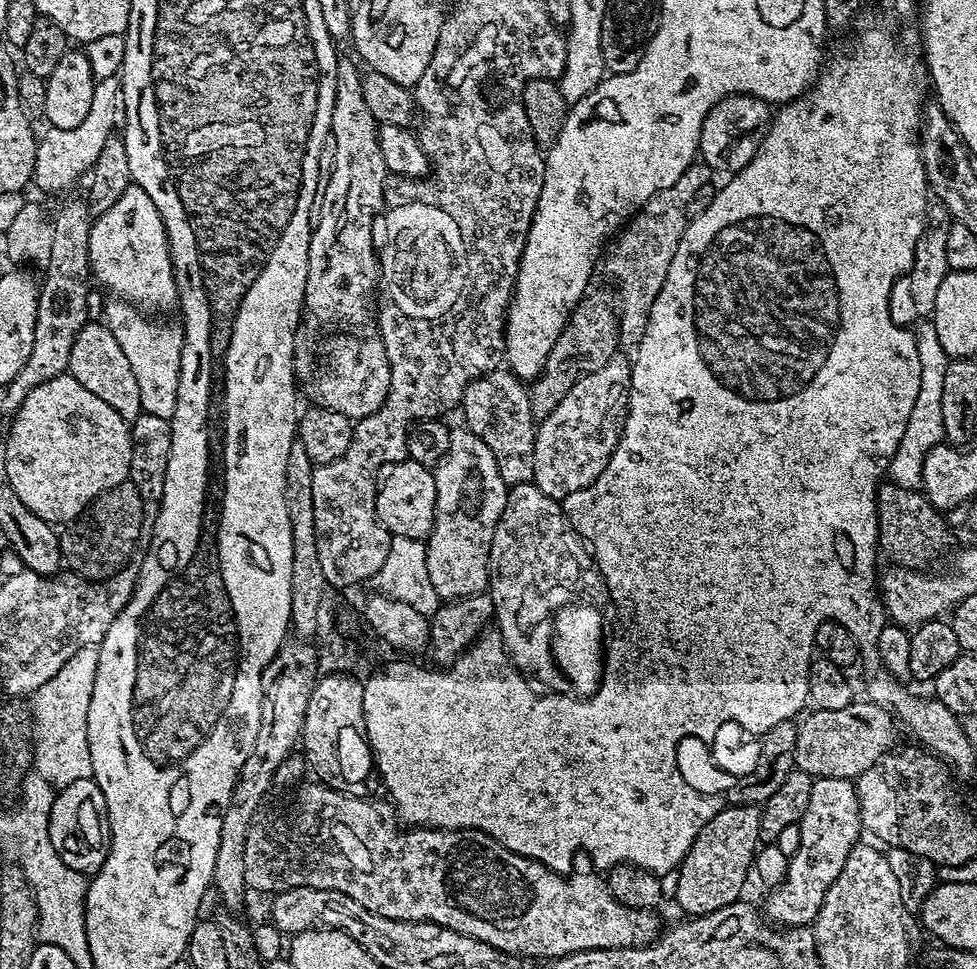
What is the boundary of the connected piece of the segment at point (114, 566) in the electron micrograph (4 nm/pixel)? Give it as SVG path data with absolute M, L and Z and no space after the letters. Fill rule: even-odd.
M125 482L114 486L112 489L102 493L87 511L81 513L59 533L60 537L60 558L66 565L67 571L75 572L76 575L87 580L105 580L118 570L122 570L133 559L132 551L137 551L140 542L140 531L142 530L142 514L144 513L144 503L142 494L138 494L138 486L131 482Z

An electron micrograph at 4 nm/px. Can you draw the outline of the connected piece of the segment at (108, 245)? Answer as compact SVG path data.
M133 182L110 206L110 210L101 213L93 223L90 230L90 242L88 243L88 261L92 267L92 276L100 284L105 284L112 291L113 297L126 300L129 304L136 305L145 314L160 314L156 312L168 312L177 307L176 276L172 272L172 255L168 249L168 235L162 222L162 214L158 214L158 206L150 202L150 194L139 188Z

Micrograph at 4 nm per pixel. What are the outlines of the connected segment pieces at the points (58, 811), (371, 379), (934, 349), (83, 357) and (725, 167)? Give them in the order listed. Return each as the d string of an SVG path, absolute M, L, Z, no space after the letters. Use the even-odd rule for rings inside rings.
M95 780L70 782L56 792L48 833L54 850L58 850L58 858L62 858L70 870L95 874L104 865L108 857L108 811L106 798L102 798L102 790Z
M332 334L332 337L324 344L324 353L320 356L324 369L312 376L312 396L316 399L313 401L319 407L338 410L338 414L346 414L355 422L374 414L382 406L387 391L390 390L390 366L387 364L383 342L379 338L355 340L352 336L336 335L340 334Z
M931 322L921 323L915 329L914 335L918 346L918 366L920 367L918 399L910 410L910 420L906 422L906 431L902 434L902 442L898 442L898 450L894 450L894 458L888 462L887 475L890 477L891 483L903 488L919 489L922 485L922 466L926 462L926 454L937 447L936 443L941 443L944 440L942 381L946 379L949 356L938 342L937 331Z
M90 320L78 332L70 352L68 373L89 392L114 408L130 424L143 412L138 378L135 378L134 370L131 369L130 362L127 361L126 354L114 338L113 332L105 323L98 322Z
M738 94L722 98L713 106L710 114L706 114L706 122L702 122L699 159L716 174L740 172L750 162L750 158L758 154L758 146L762 146L773 115L770 105L757 96Z

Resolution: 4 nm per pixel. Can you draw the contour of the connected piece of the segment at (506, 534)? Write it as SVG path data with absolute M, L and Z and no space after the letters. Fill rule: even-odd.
M534 482L514 484L509 487L508 501L502 510L502 518L494 530L488 555L487 591L494 602L496 611L494 620L497 625L500 623L498 631L512 663L547 687L560 691L565 690L565 687L552 653L554 635L552 620L554 624L558 610L565 607L575 597L572 595L579 590L580 568L584 572L593 571L594 561L589 552L587 543L581 540L579 534L568 523L568 515L564 513L561 501L542 494L542 490L538 490Z

